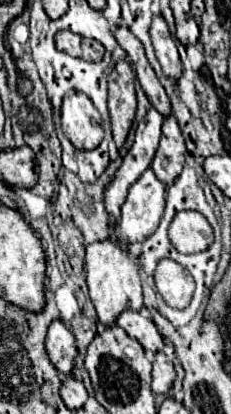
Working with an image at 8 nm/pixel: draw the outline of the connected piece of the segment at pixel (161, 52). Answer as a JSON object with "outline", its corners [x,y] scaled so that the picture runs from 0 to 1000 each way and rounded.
{"outline":[[[701,39],[667,43],[649,82],[658,82],[658,106],[667,106],[675,140],[701,159],[710,184],[762,198],[788,184],[788,150],[779,150],[779,135],[771,135],[762,101],[753,101],[753,92],[745,92]]]}

